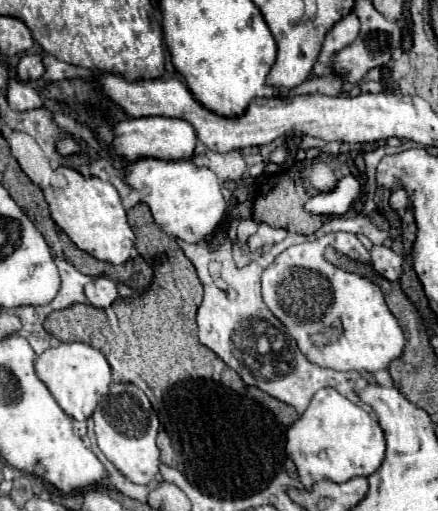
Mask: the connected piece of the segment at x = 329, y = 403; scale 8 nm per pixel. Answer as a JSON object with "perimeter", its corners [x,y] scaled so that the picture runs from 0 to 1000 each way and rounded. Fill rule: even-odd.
{"perimeter":[[[731,761],[694,812],[653,847],[653,886],[680,918],[694,957],[712,957],[735,937],[790,945],[817,930],[849,930],[877,898],[877,879],[881,863],[863,824],[767,761]]]}

